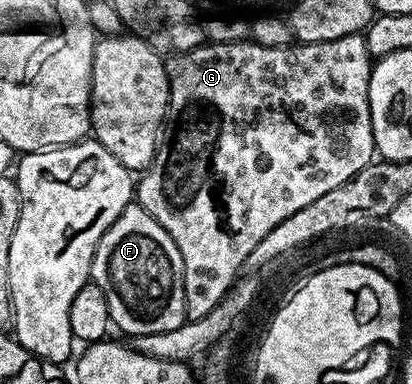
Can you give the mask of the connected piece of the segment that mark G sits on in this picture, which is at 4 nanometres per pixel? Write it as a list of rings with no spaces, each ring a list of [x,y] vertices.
[[[364,33],[348,34],[339,40],[326,42],[303,42],[271,48],[252,40],[244,42],[210,42],[206,41],[194,50],[183,50],[172,55],[173,59],[165,62],[165,71],[169,77],[169,107],[165,113],[163,129],[159,135],[157,151],[153,163],[135,182],[135,202],[159,223],[175,240],[175,248],[179,248],[179,256],[183,256],[183,292],[185,293],[186,319],[207,316],[225,295],[233,289],[238,281],[237,273],[249,261],[249,254],[287,216],[299,212],[299,208],[307,208],[311,200],[319,200],[331,188],[339,188],[351,176],[359,173],[364,166],[375,158],[373,145],[373,125],[371,124],[371,108],[369,107],[369,75],[371,73],[371,55],[365,43]]]

